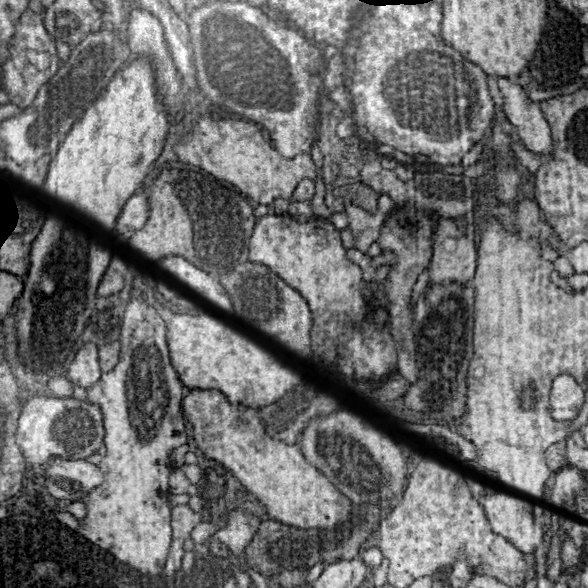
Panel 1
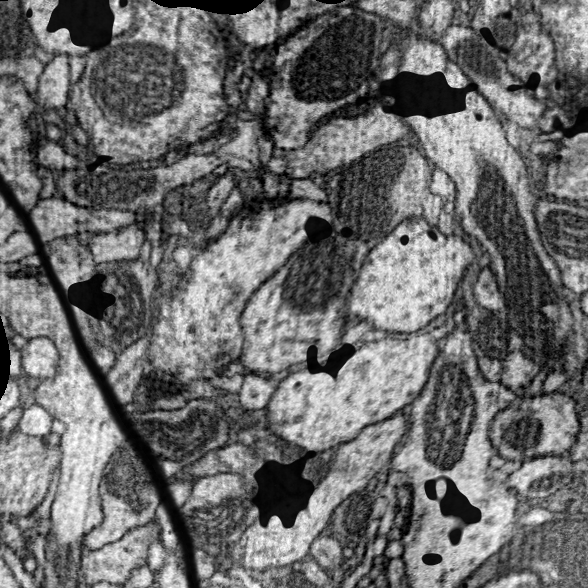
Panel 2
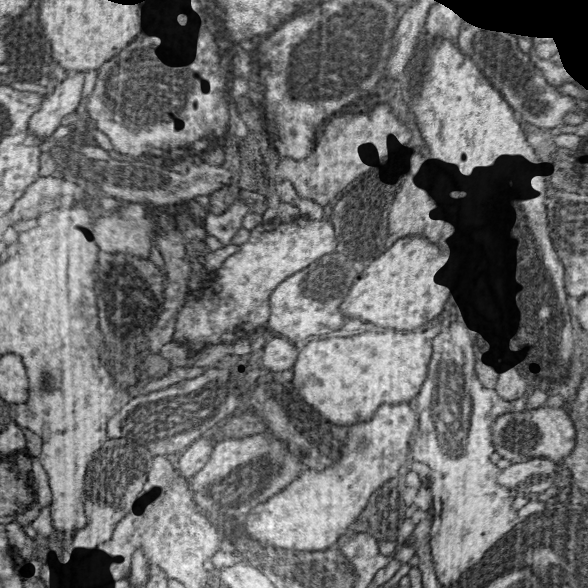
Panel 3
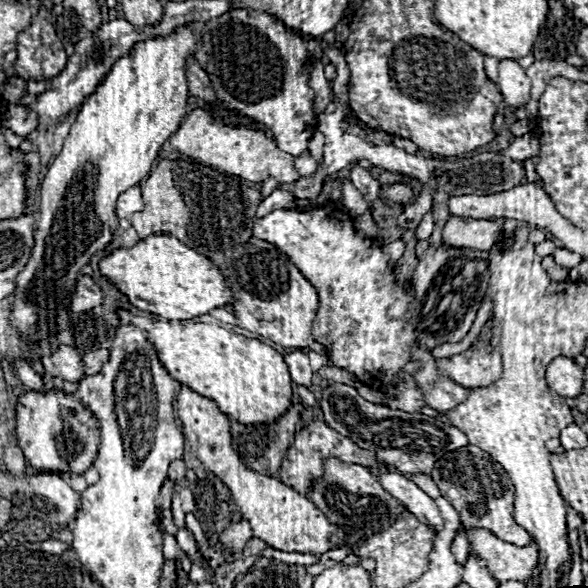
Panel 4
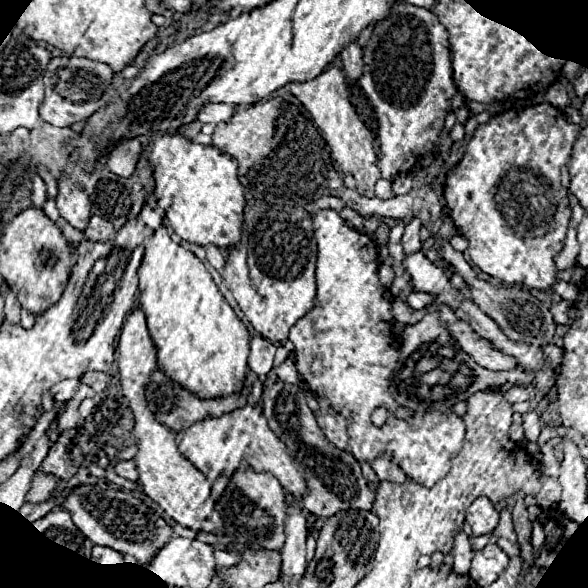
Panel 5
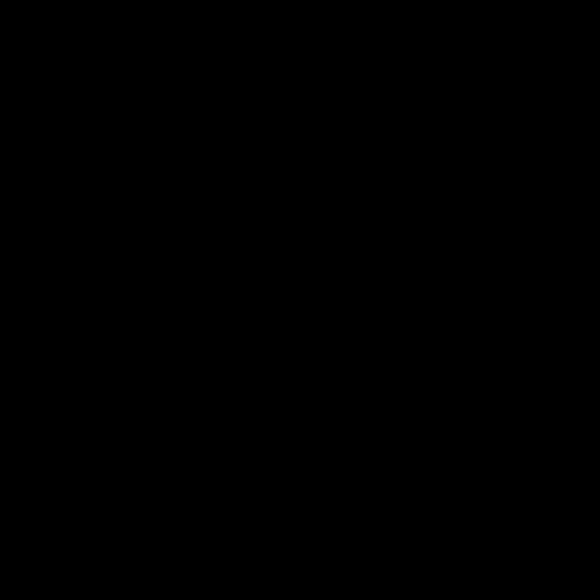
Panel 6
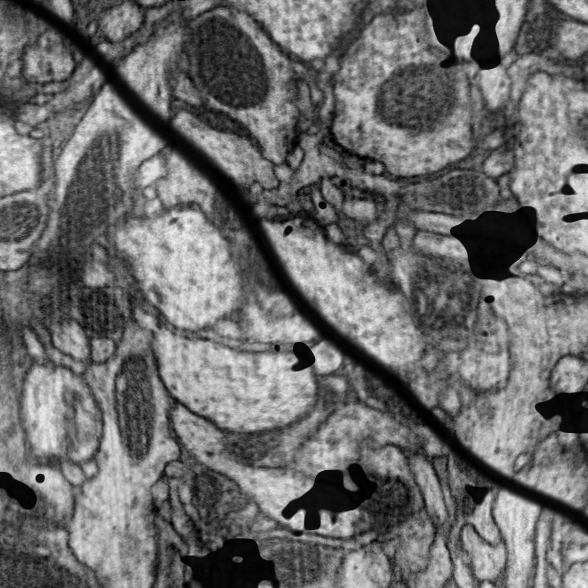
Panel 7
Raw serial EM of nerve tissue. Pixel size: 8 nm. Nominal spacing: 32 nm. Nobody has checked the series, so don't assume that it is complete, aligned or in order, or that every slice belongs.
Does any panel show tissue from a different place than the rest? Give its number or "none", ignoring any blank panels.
none

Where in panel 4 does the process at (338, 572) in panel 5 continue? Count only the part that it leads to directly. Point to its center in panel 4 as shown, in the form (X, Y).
(472, 479)

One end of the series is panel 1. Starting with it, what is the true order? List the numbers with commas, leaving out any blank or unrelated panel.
1, 3, 2, 4, 7, 5

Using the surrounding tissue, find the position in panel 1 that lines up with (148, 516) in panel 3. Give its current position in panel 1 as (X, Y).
(451, 508)

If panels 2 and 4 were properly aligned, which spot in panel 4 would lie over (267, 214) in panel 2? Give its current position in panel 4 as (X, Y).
(317, 219)

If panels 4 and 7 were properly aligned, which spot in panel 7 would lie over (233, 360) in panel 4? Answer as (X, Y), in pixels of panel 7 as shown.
(236, 381)

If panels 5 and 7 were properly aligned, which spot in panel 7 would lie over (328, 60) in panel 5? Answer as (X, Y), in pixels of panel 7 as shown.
(168, 107)

